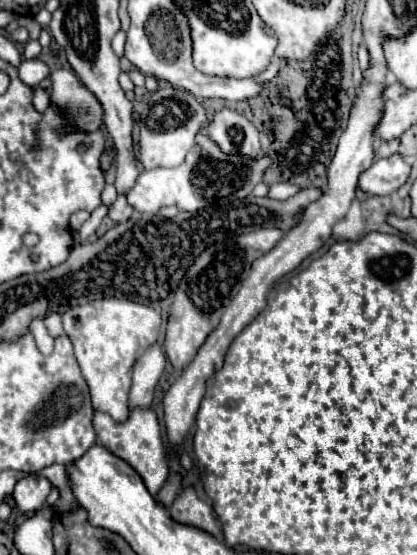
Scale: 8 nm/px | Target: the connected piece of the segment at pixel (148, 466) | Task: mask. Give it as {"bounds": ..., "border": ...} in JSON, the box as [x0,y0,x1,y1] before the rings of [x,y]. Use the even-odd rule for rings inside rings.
{"bounds":[94,409,168,497],"border":[[[136,409],[130,415],[130,419],[124,423],[112,421],[107,413],[103,412],[103,417],[102,413],[96,413],[94,427],[98,433],[98,443],[102,443],[112,455],[126,461],[142,477],[150,495],[156,497],[156,493],[160,491],[162,483],[168,477],[168,463],[166,463],[166,455],[164,455],[164,447],[162,447],[162,439],[160,439],[160,425],[158,425],[156,413],[152,409]]]}

